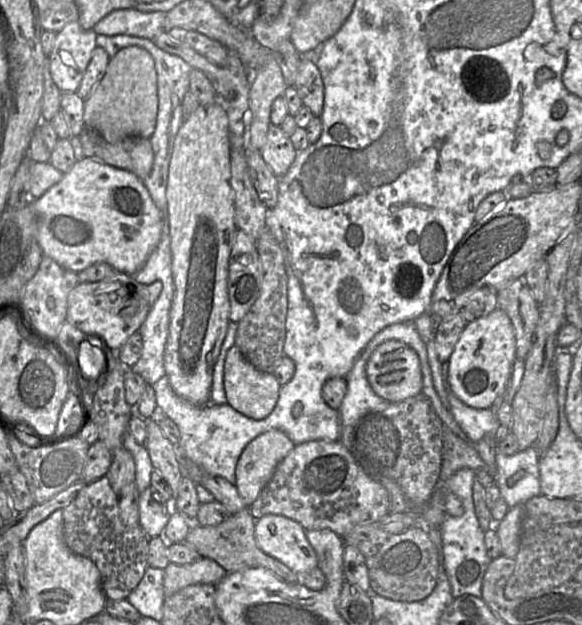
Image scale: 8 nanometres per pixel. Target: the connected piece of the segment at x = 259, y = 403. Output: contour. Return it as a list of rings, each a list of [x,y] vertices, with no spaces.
[[[236,345],[229,349],[224,367],[224,389],[227,404],[232,408],[248,418],[262,420],[275,408],[280,388],[281,385],[272,373],[258,370]]]

